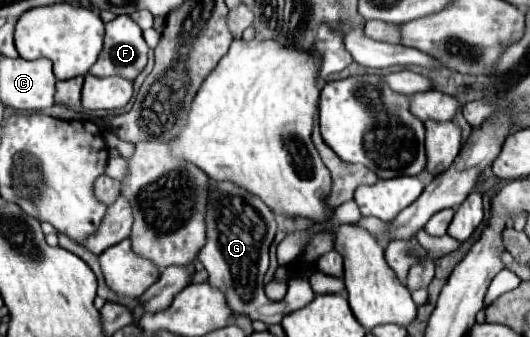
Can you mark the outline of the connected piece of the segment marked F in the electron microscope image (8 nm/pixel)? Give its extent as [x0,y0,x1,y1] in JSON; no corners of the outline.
[88,16,148,82]

